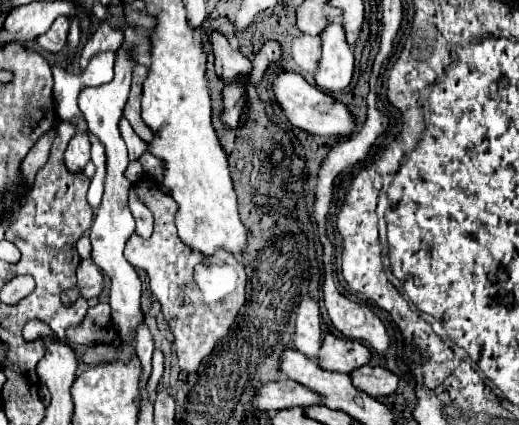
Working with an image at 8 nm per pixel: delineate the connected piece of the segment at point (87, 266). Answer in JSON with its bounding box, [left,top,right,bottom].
[61,258,103,306]

